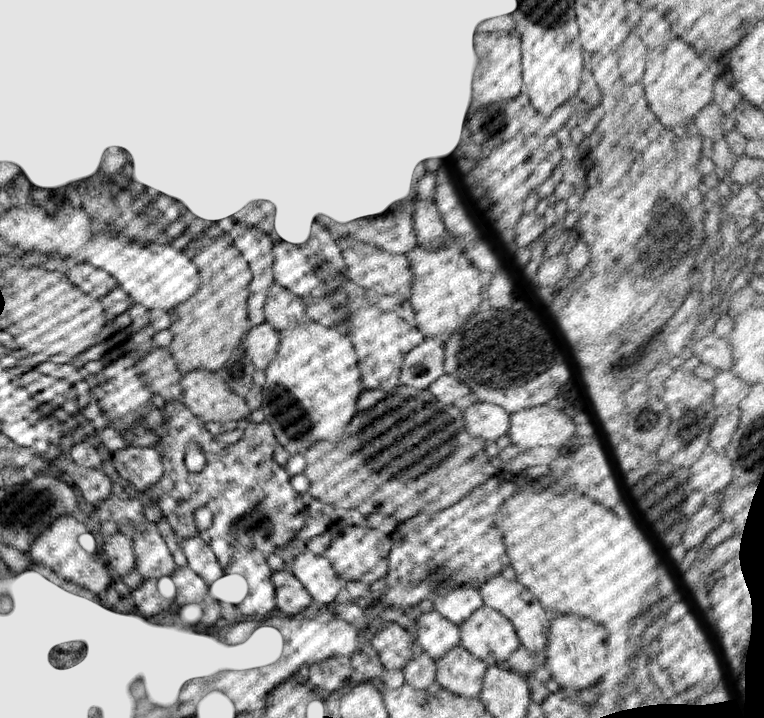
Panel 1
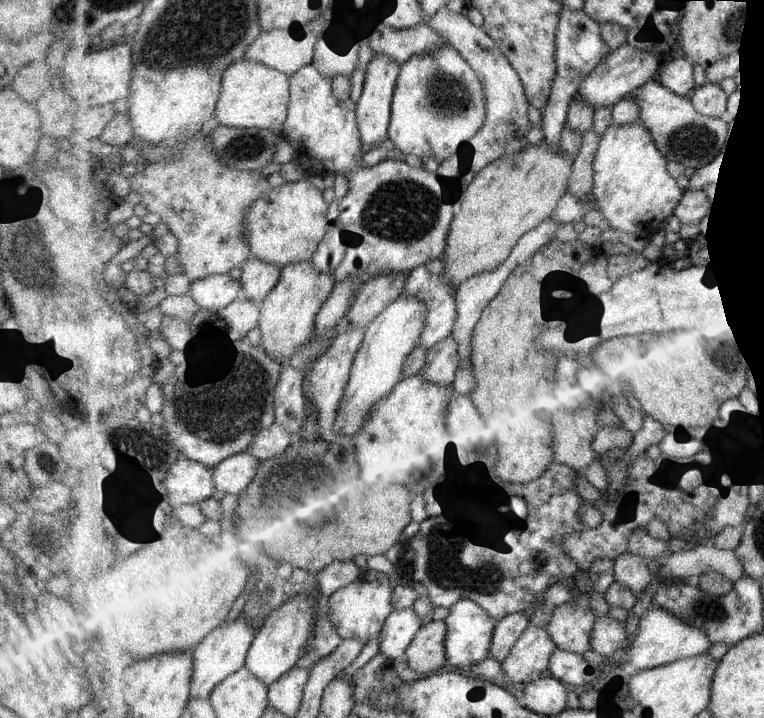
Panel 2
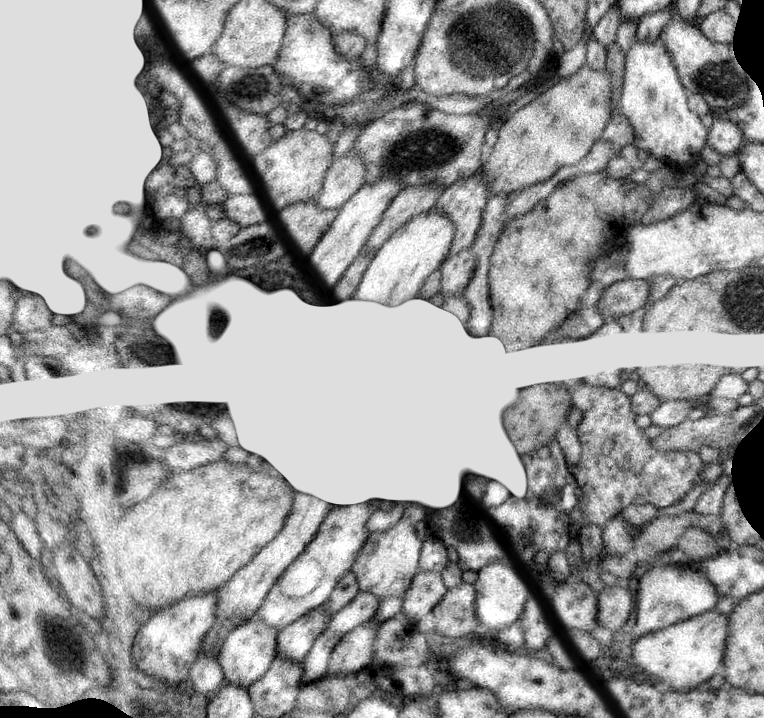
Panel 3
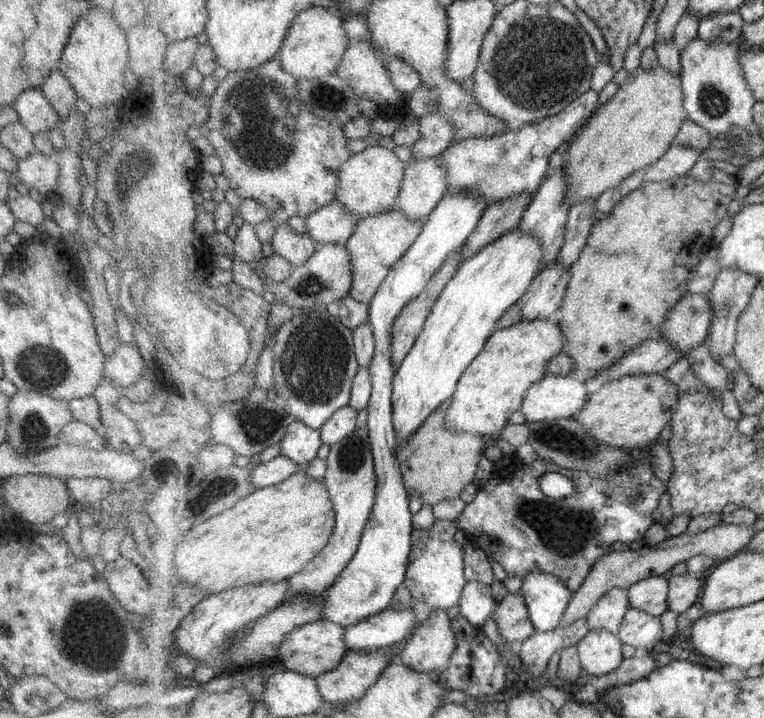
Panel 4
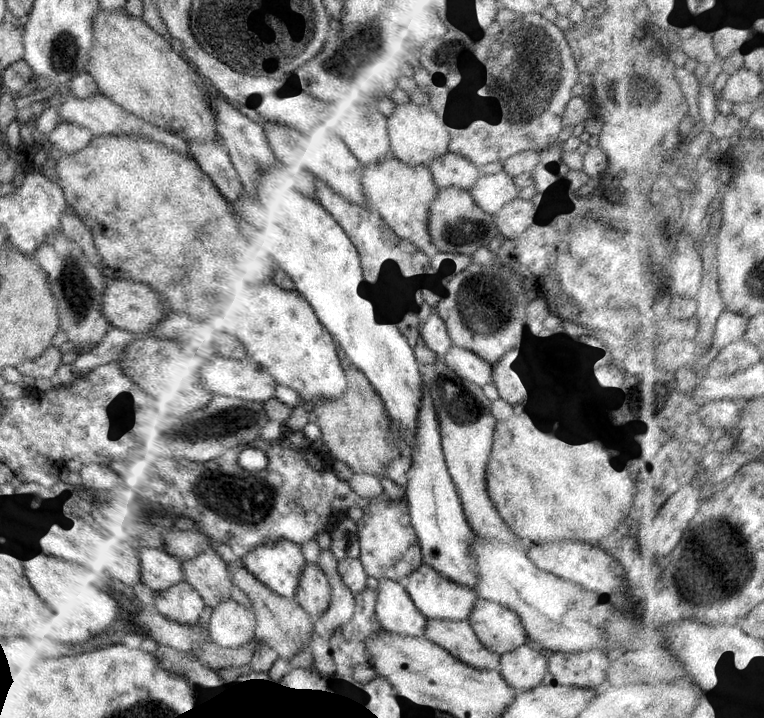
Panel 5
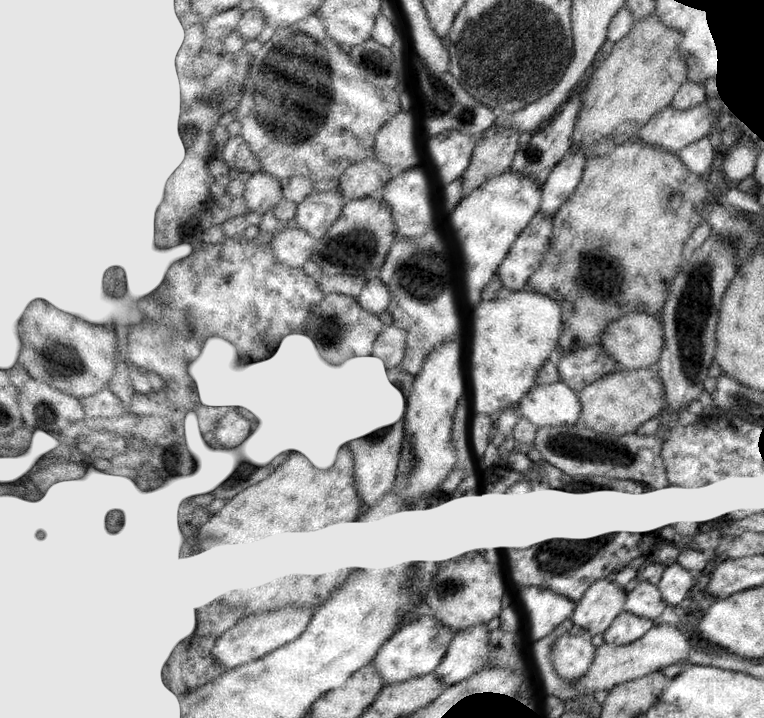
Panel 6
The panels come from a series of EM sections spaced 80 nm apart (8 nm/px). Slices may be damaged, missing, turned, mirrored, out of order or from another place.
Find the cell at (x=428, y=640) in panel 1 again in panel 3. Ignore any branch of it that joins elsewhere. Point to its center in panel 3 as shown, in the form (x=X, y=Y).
(x=295, y=641)

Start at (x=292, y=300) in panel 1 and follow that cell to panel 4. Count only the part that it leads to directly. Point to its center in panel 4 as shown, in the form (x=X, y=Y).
(x=544, y=298)

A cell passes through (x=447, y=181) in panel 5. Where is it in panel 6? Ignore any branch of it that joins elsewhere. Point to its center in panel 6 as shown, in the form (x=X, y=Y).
(x=368, y=178)

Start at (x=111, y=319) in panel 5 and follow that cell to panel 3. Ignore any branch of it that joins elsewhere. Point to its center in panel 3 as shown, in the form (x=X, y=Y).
(x=624, y=298)

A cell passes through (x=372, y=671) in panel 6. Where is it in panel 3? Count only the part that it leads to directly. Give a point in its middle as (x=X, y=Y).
(x=248, y=653)

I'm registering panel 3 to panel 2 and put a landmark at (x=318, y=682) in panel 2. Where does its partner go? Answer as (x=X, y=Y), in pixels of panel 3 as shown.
(x=328, y=635)

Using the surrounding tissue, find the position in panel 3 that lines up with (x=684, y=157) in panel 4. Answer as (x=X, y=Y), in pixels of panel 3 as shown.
(x=622, y=142)

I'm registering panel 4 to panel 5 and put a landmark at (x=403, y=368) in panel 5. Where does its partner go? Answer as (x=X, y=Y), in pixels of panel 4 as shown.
(x=401, y=404)

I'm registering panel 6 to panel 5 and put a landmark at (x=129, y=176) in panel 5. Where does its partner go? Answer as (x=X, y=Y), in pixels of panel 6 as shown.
(x=636, y=201)

